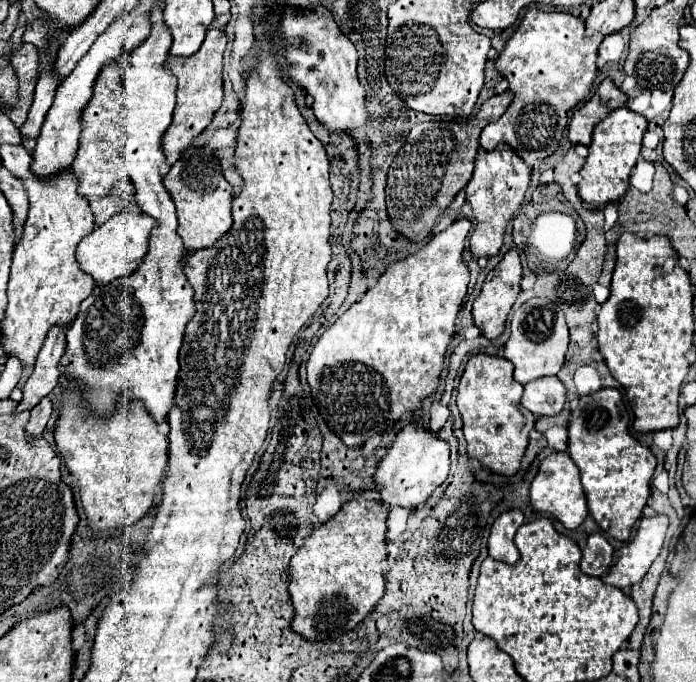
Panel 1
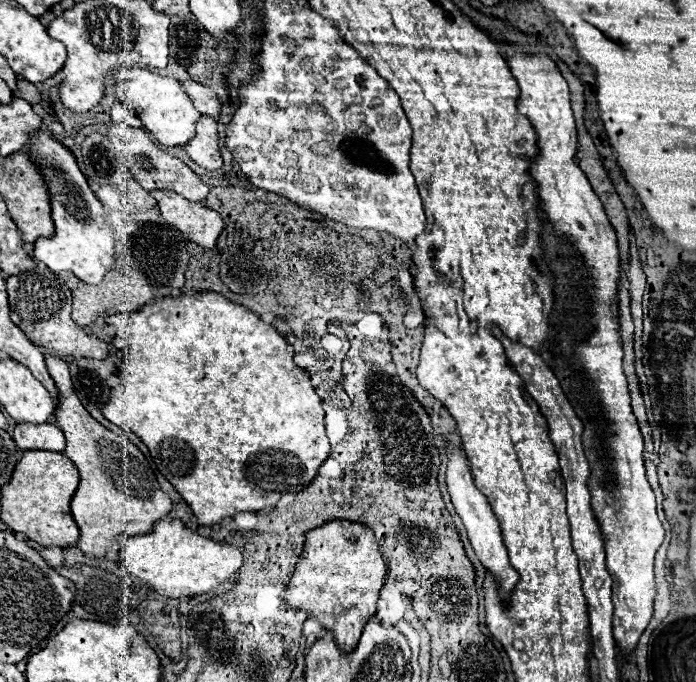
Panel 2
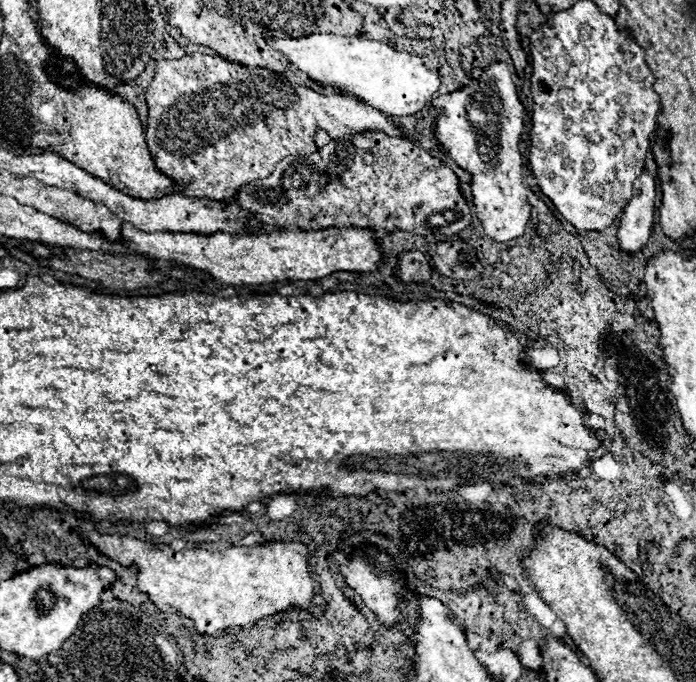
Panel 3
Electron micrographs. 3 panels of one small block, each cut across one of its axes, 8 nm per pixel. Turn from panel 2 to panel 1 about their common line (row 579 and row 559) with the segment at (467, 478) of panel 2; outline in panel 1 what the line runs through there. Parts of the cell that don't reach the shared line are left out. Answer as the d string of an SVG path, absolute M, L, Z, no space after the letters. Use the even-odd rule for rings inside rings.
M518 508L506 510L494 520L488 538L490 558L506 564L516 564L520 560L520 552L514 544L514 534L522 522L524 522L524 514Z

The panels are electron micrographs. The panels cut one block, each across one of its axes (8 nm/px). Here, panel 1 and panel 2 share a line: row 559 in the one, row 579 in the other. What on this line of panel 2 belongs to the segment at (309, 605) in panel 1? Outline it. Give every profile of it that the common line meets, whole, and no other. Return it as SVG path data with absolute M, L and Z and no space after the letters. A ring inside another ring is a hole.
M330 520L306 532L306 544L296 562L296 572L284 600L290 606L316 616L320 624L334 634L338 646L344 652L350 652L358 644L364 624L376 614L384 578L386 564L374 532L358 522Z

